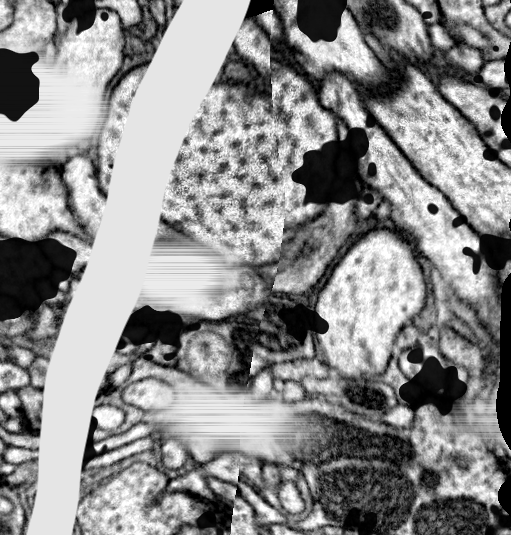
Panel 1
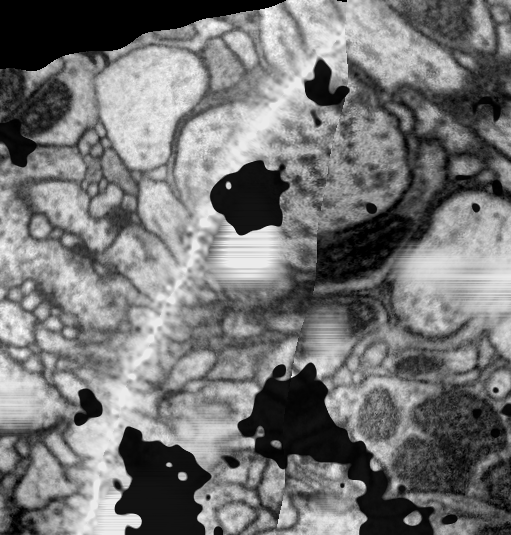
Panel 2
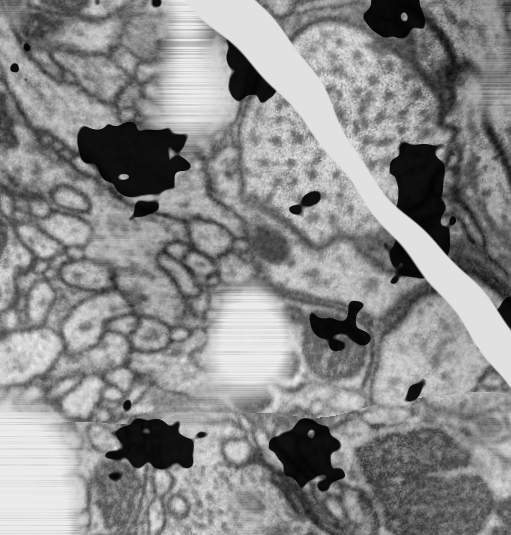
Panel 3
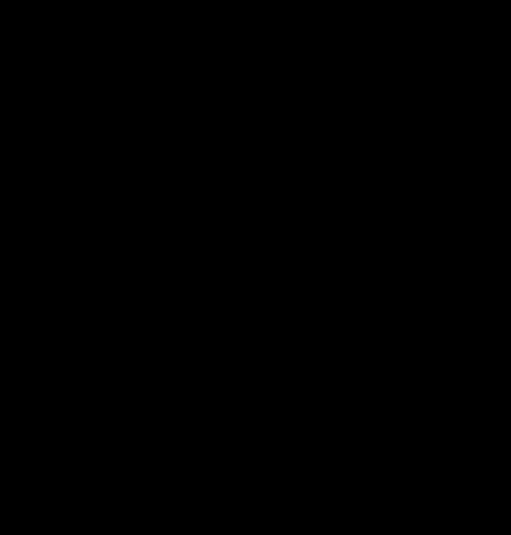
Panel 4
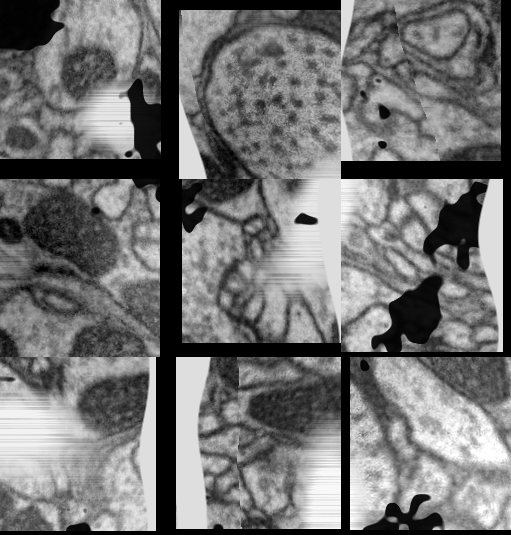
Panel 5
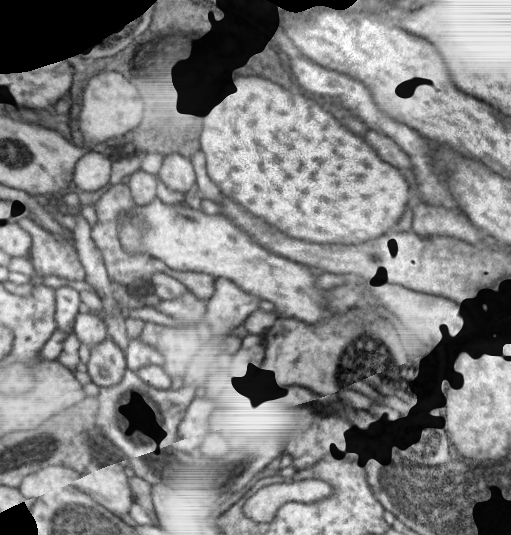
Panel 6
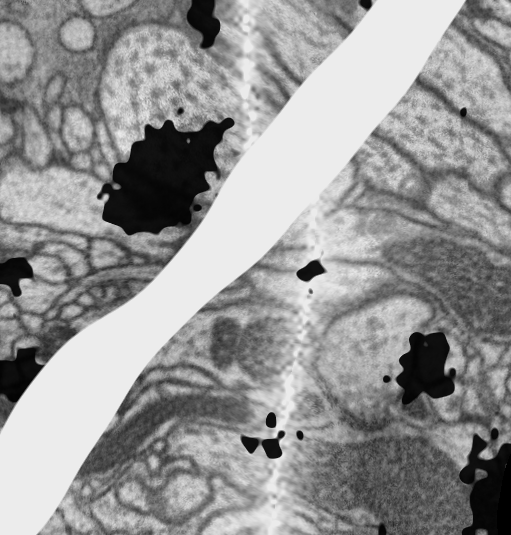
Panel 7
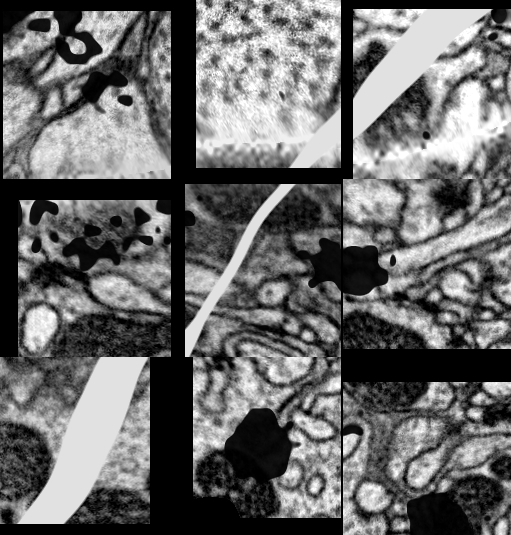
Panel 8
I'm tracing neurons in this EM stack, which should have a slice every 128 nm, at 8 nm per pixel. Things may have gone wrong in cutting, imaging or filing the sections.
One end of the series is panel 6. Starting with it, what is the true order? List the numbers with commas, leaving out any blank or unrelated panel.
6, 7, 3, 1, 2, 5, 8

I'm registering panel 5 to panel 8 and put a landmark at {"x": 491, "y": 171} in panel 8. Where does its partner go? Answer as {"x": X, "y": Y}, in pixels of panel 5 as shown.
{"x": 383, "y": 193}

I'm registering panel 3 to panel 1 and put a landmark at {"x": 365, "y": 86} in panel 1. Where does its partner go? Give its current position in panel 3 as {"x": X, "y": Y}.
{"x": 504, "y": 108}

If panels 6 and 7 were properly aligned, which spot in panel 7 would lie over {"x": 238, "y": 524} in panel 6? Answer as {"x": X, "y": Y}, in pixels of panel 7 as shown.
{"x": 113, "y": 509}

